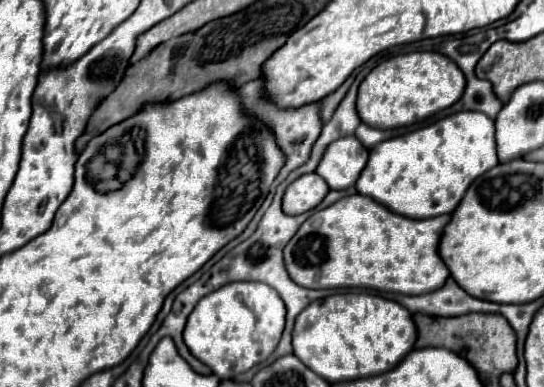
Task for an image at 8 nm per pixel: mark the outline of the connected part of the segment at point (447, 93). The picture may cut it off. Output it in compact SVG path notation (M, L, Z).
M416 51L396 55L376 65L358 89L358 115L362 123L374 129L396 129L428 119L430 115L456 103L466 87L464 73L454 61L440 53Z

